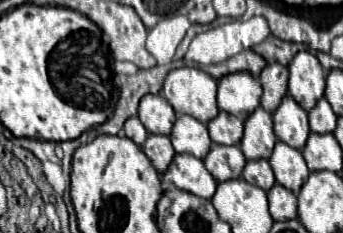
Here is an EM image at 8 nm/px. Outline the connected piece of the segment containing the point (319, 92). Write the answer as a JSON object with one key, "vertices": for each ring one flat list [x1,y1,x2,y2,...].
{"vertices":[[299,51,289,63,289,95,311,111,325,93,325,73,311,51]]}

